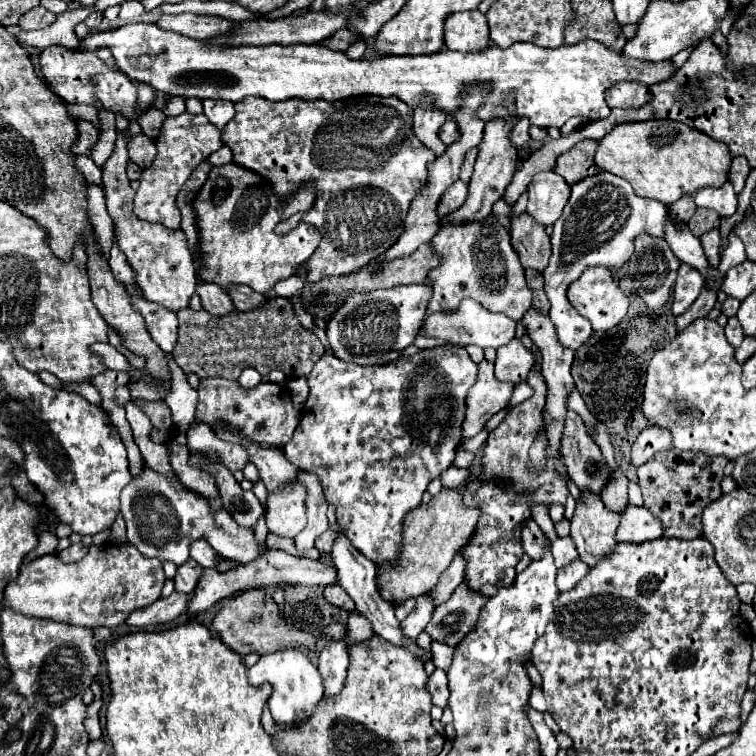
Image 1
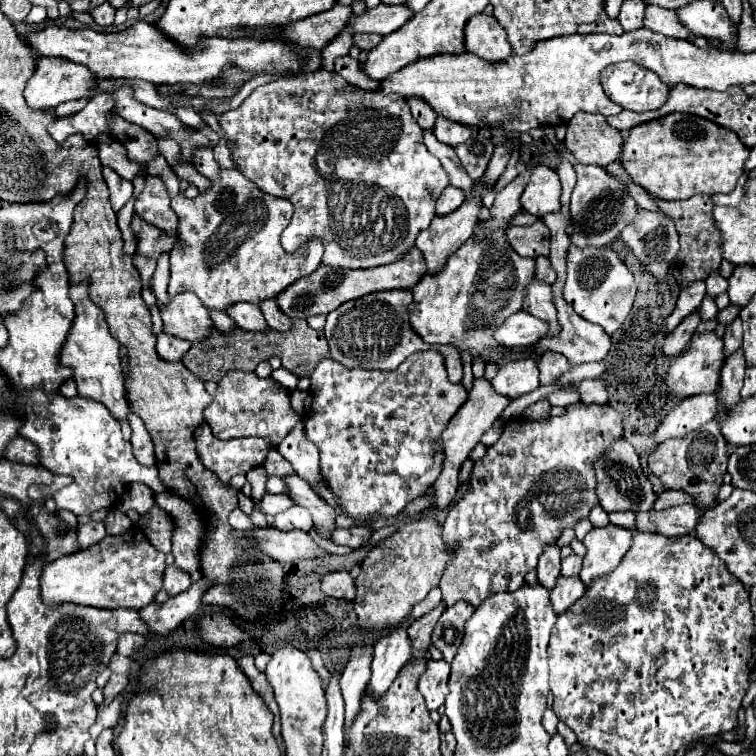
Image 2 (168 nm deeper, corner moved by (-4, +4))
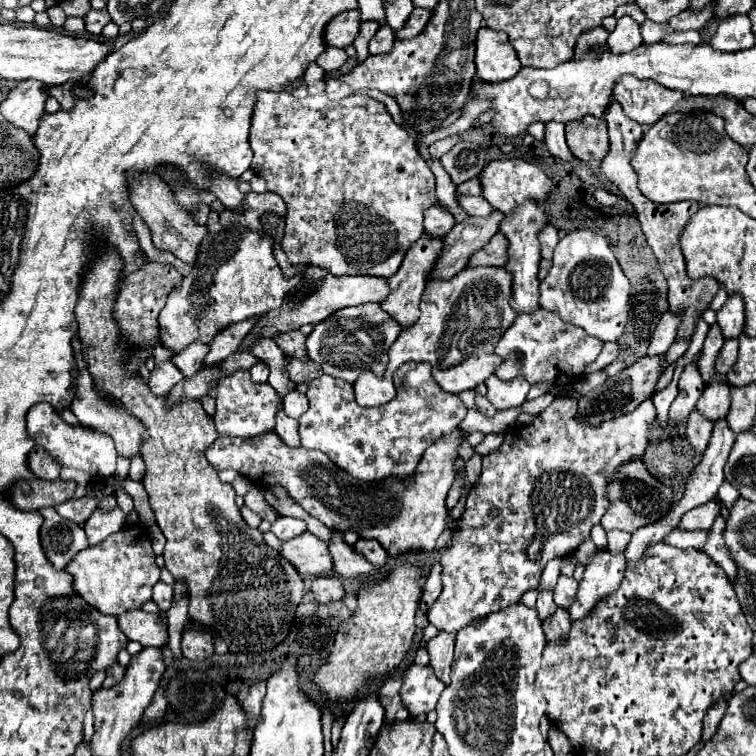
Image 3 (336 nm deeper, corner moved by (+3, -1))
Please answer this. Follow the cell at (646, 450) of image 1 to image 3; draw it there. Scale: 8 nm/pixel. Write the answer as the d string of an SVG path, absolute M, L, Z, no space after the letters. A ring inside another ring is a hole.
M715 380L703 390L703 394L697 402L697 410L709 420L719 420L721 416L727 416L729 404L731 404L729 384L721 382L721 380Z

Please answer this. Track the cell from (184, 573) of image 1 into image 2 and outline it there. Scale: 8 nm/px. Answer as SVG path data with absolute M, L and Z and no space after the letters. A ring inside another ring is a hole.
M174 565L166 567L164 571L164 591L172 597L178 595L180 591L186 591L190 587L190 575Z

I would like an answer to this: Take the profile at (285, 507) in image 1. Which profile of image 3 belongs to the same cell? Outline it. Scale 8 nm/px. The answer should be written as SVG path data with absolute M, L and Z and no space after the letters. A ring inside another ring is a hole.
M279 516L273 524L271 524L271 532L279 538L279 540L291 540L293 536L299 536L301 532L305 532L305 522L299 518L289 518L289 516Z

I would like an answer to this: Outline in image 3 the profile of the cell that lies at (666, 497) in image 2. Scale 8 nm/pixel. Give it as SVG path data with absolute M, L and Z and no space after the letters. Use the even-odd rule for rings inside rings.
M722 515L716 518L716 524L713 524L709 540L705 543L703 551L709 555L715 563L724 569L725 573L732 582L737 575L737 567L731 558L731 554L725 540L723 538L723 530L725 529L725 521Z

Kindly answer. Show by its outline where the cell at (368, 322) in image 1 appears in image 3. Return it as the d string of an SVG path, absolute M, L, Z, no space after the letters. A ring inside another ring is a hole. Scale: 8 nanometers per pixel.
M369 302L351 308L341 308L327 320L315 326L307 336L307 354L311 360L323 366L323 372L347 382L355 382L361 372L371 370L375 376L383 376L389 362L389 348L401 334L401 324L393 320L381 304Z

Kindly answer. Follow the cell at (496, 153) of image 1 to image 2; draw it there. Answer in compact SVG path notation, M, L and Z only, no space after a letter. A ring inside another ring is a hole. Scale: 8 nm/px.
M474 185L474 197L472 199L464 201L462 207L456 209L452 215L434 217L430 227L420 231L420 235L416 237L416 249L422 253L422 257L426 261L426 275L438 273L444 267L448 255L454 255L462 247L462 243L472 237L474 227L478 225L478 211L482 207L482 195L484 195L482 193L482 185Z

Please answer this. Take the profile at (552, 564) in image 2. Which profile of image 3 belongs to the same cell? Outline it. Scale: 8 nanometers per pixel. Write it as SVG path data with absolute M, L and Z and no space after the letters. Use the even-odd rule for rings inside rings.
M539 590L537 596L537 612L543 620L543 616L551 616L557 610L557 604L553 602L553 592L551 590Z

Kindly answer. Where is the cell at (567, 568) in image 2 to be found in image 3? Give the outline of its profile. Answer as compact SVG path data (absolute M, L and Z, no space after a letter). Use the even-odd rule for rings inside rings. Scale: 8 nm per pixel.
M561 574L557 580L557 586L555 586L555 604L561 608L569 608L575 592L577 592L577 580Z

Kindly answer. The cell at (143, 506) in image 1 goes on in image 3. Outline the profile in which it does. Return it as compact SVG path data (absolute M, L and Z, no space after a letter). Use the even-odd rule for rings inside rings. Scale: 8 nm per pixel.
M311 532L295 536L293 540L283 542L279 554L289 560L301 576L321 576L331 570L331 556L327 542L319 540Z

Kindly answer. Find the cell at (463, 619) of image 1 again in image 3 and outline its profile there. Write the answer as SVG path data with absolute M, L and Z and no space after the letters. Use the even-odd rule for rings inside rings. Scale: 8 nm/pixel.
M439 630L439 634L427 642L427 652L431 658L429 664L433 666L439 680L445 684L449 684L449 674L451 674L453 642L455 642L455 634L445 630Z

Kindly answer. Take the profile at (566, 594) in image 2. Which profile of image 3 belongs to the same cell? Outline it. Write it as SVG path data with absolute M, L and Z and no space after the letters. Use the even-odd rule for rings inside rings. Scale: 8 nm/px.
M557 608L553 616L547 616L543 620L543 630L547 640L561 640L569 632L569 626L571 626L571 618L567 608Z

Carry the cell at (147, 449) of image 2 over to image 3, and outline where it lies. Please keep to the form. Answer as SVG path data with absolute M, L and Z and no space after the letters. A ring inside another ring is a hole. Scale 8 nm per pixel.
M137 454L137 456L133 456L133 458L131 458L129 478L131 478L131 480L141 480L143 472L145 472L145 462L143 462L143 458Z

